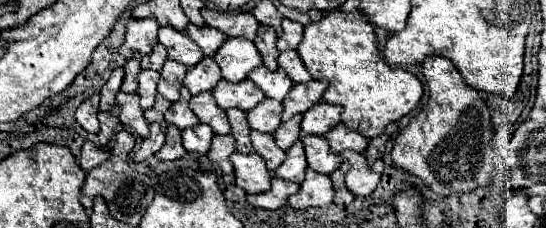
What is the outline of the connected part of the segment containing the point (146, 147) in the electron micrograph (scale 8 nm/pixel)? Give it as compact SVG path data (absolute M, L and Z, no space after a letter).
M150 122L150 136L146 140L142 140L140 150L134 152L134 162L142 162L150 156L154 156L164 144L164 132L160 130L160 126L156 122Z

